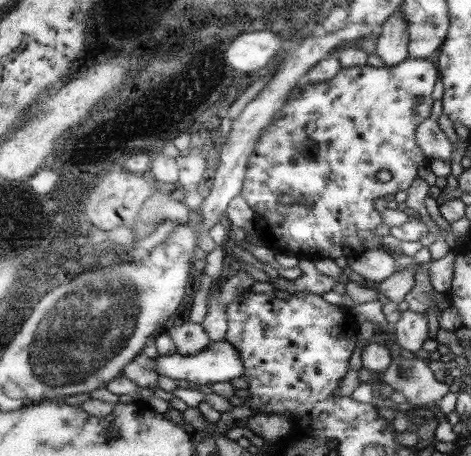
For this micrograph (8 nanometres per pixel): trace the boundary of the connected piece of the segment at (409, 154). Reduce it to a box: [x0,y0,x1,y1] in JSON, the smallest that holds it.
[240,58,438,259]

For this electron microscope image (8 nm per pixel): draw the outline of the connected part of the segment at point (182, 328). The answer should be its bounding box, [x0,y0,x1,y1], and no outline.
[162,321,210,356]

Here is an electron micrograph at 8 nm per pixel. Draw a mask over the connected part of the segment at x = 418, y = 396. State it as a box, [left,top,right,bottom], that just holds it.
[381,358,449,408]

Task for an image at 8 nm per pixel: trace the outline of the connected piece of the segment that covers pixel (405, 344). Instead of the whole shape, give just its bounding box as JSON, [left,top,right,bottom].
[393,309,428,353]

